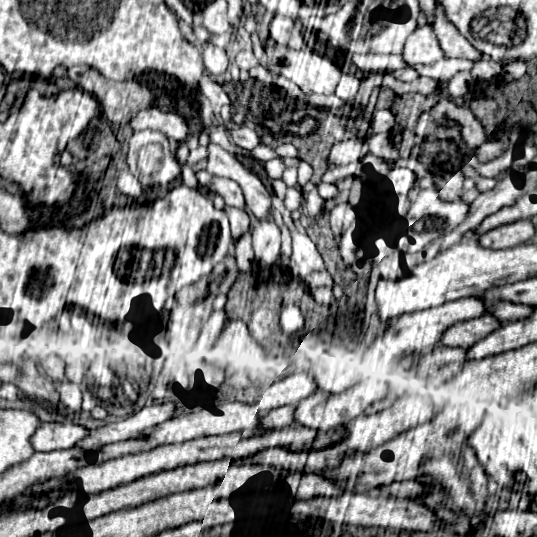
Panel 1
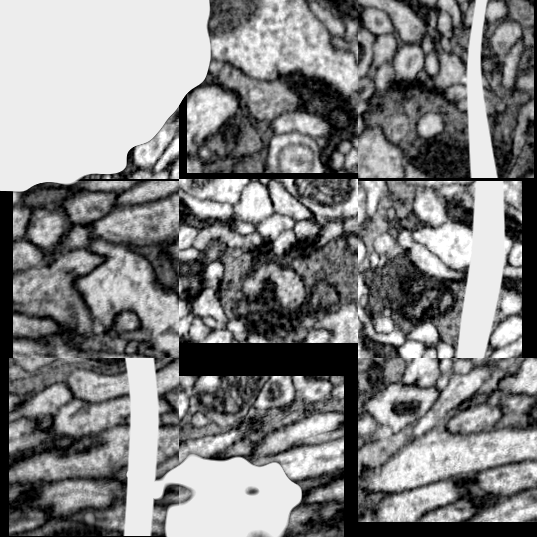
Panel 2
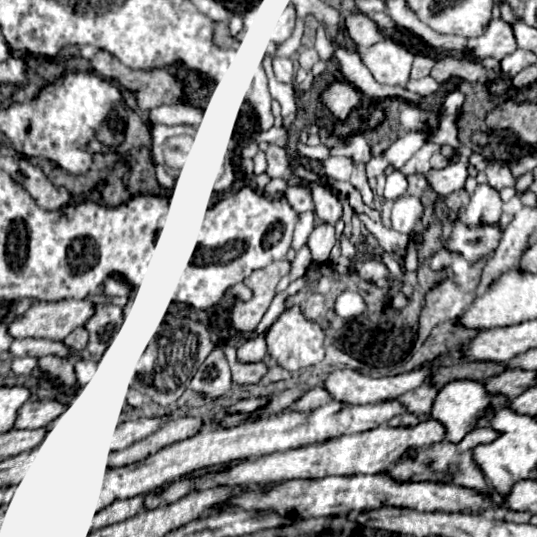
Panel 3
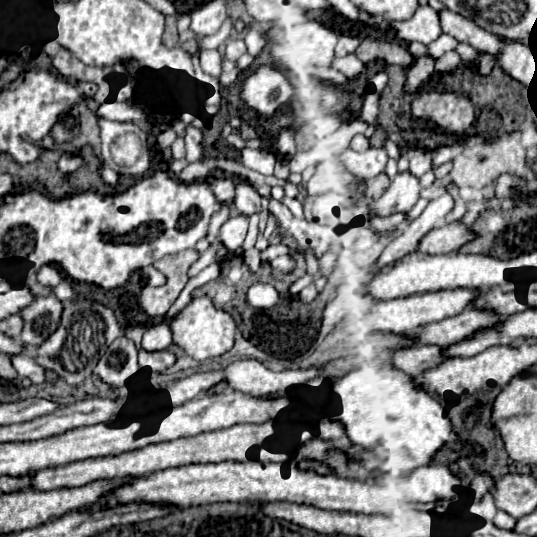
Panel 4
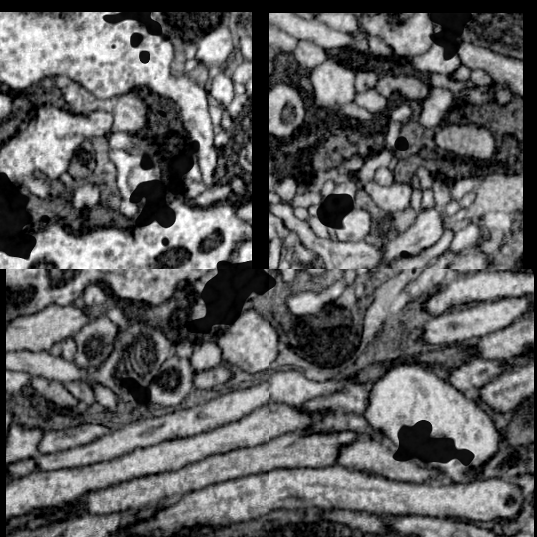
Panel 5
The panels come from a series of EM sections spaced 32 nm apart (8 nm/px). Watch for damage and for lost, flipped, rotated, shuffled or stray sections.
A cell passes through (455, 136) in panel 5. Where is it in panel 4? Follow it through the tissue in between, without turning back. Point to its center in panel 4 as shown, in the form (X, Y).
(451, 110)

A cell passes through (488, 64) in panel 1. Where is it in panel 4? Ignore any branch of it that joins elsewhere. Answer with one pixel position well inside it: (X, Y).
(470, 54)

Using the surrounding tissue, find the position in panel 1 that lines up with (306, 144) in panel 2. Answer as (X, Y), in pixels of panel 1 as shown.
(157, 141)

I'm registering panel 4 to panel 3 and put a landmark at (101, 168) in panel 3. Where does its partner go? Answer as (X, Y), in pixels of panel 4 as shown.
(49, 161)

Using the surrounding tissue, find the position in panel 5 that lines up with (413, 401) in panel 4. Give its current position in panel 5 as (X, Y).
(464, 417)

